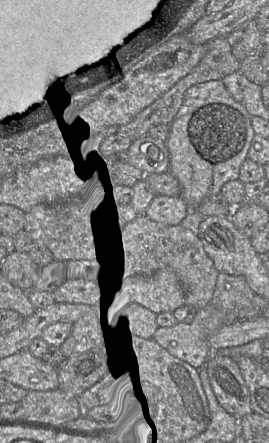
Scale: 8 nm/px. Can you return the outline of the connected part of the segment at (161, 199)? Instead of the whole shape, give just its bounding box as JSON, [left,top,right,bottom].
[145,195,197,225]

